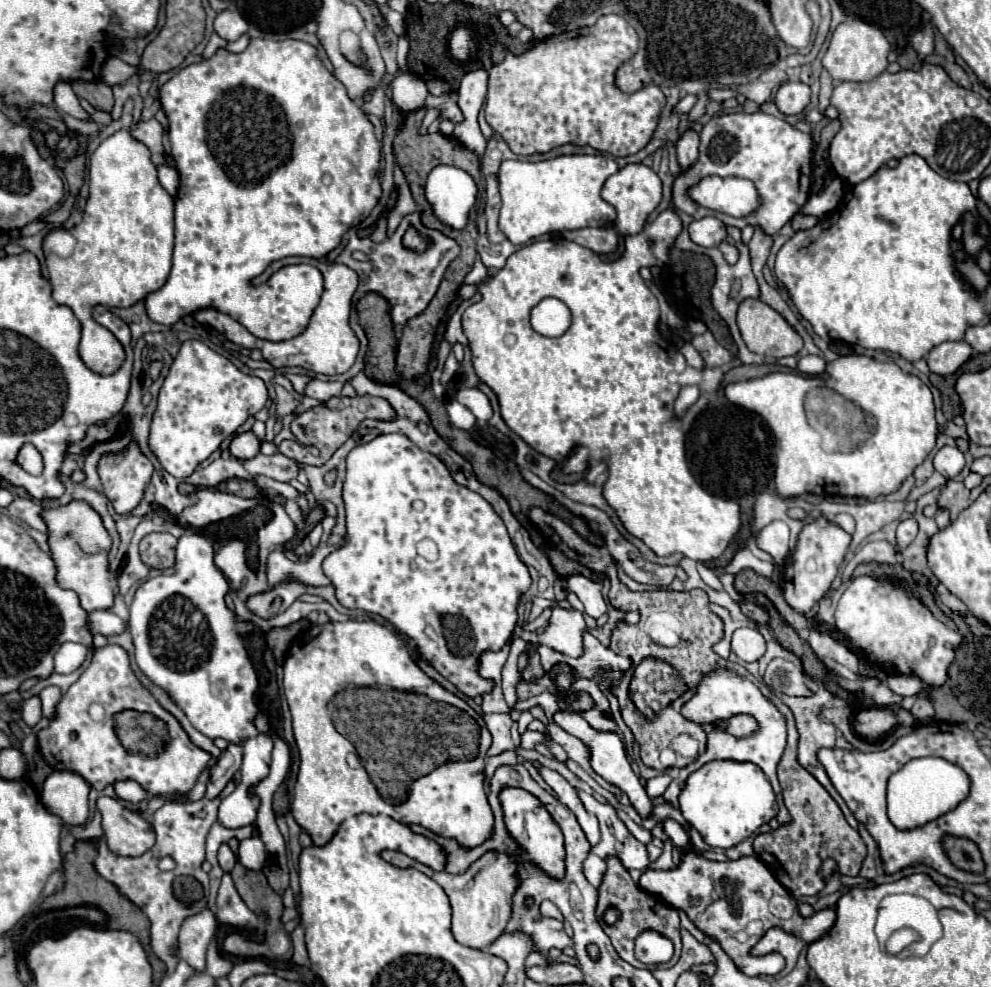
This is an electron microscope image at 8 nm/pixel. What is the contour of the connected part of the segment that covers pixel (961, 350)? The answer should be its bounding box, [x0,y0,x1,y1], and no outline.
[926,340,972,376]

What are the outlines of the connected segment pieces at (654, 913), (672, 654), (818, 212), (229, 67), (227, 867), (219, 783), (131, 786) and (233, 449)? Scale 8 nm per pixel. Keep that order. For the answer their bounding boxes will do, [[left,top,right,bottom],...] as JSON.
[[598,858,682,970],[610,590,754,690],[800,178,844,218],[144,40,382,342],[218,844,234,872],[206,744,242,798],[114,780,148,802],[230,432,260,460]]

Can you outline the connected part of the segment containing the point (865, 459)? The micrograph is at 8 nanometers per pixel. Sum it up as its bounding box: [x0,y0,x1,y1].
[724,354,938,500]

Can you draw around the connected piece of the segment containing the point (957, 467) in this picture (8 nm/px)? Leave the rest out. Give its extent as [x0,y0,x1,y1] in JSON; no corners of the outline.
[934,446,964,480]

